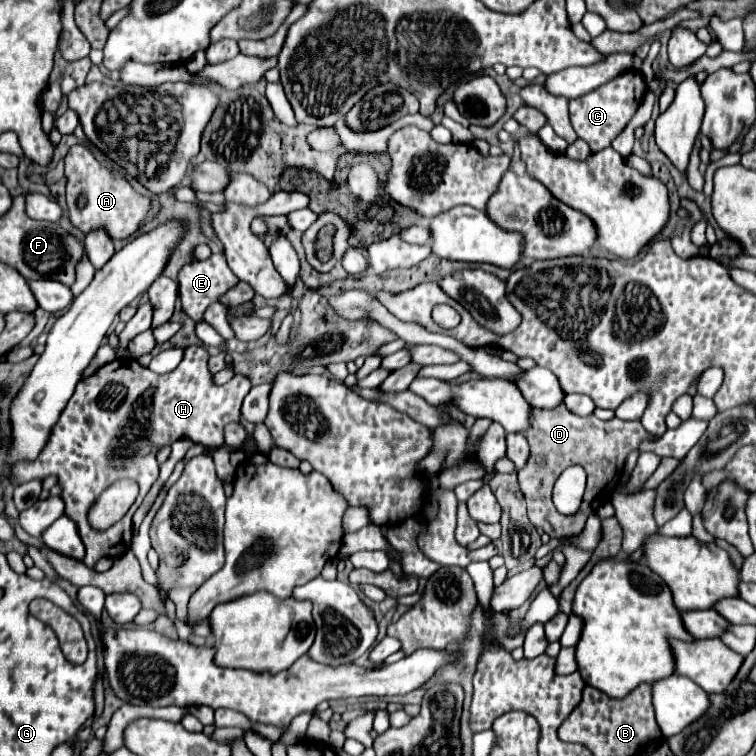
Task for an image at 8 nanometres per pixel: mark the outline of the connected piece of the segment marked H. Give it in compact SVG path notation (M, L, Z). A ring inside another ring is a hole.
M192 345L184 349L184 359L180 365L166 373L158 375L150 371L148 367L142 367L136 359L116 359L104 367L100 367L94 375L82 379L76 385L76 391L64 411L60 413L60 419L56 427L52 427L50 439L40 451L36 461L18 461L12 467L12 485L22 485L32 479L46 479L48 475L58 477L58 485L62 489L62 499L66 503L66 515L78 523L80 537L86 545L86 557L84 563L88 567L94 567L98 559L106 557L120 557L130 549L132 543L132 515L140 507L144 495L152 487L152 483L158 479L158 461L156 453L164 445L172 445L182 435L190 435L195 444L200 444L208 449L214 449L224 443L224 427L228 423L240 421L240 405L246 393L250 391L252 383L246 375L234 375L232 381L226 385L216 385L212 379L212 373L208 369L208 351L204 347ZM116 479L134 479L140 485L140 495L136 497L134 505L128 509L128 513L108 527L106 531L96 531L88 523L88 511L96 503L96 497L108 489Z

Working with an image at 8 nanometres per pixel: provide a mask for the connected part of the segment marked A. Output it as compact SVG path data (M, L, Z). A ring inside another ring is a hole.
M84 145L70 147L64 163L66 163L66 179L68 179L66 183L68 215L78 229L88 233L92 227L106 227L112 239L124 239L130 237L134 231L138 231L142 219L146 217L146 211L150 209L150 199L138 195L122 173L108 171L106 167L102 167ZM80 195L86 197L86 205L82 209L76 205Z

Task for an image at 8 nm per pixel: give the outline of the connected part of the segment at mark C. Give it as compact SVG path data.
M624 71L624 75L618 75L612 79L612 83L606 83L604 87L598 87L578 99L569 102L569 115L572 127L580 139L584 139L592 153L608 147L612 139L628 125L632 115L638 111L644 95L646 95L646 79L640 73L640 87L636 85L636 71Z

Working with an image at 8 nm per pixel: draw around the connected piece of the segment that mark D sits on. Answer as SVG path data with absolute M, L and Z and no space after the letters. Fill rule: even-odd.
M564 405L556 409L534 409L532 411L532 427L526 433L530 443L530 459L524 469L518 471L518 483L528 503L528 517L530 523L538 529L544 529L546 535L552 539L576 535L582 531L588 515L596 513L596 509L612 499L616 485L622 475L622 467L630 451L640 449L640 443L654 441L652 435L648 435L640 421L622 421L622 419L610 419L600 421L596 415L578 417L570 413ZM570 465L582 465L588 473L588 485L584 493L584 501L574 515L562 515L556 511L552 503L552 487L562 469Z

